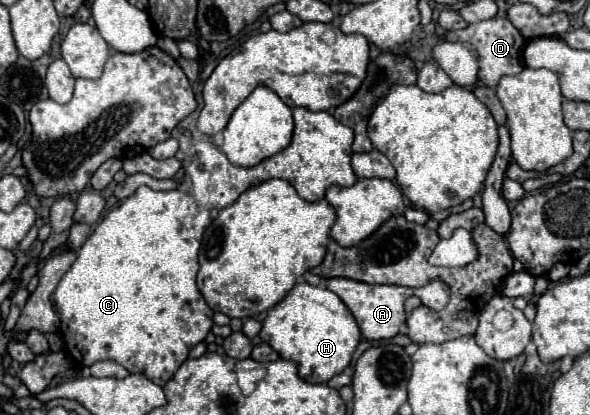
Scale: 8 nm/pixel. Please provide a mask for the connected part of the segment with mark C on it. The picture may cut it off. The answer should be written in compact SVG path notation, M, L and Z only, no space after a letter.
M141 186L119 208L111 210L81 246L77 260L53 294L61 316L61 334L71 359L83 368L99 360L115 360L129 372L141 372L151 382L165 386L187 360L189 350L203 342L213 326L213 310L203 300L195 280L201 236L209 224L209 208L195 204L183 190L157 192Z

